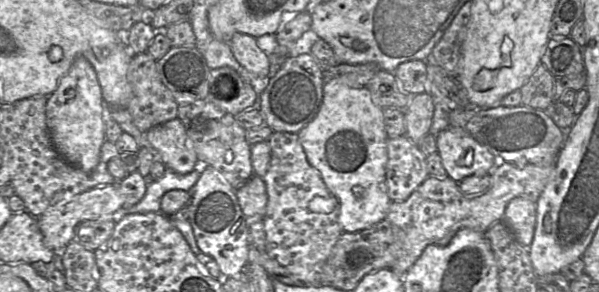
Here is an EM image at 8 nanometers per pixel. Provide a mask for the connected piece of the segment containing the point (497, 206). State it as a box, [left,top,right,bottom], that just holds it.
[385,162,555,276]

